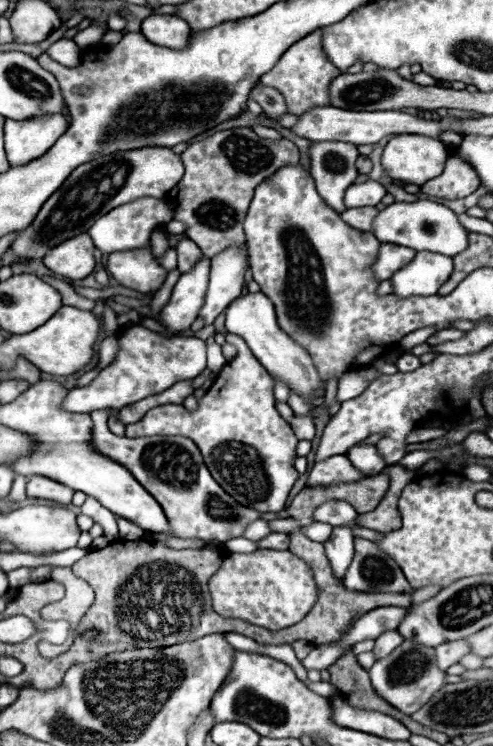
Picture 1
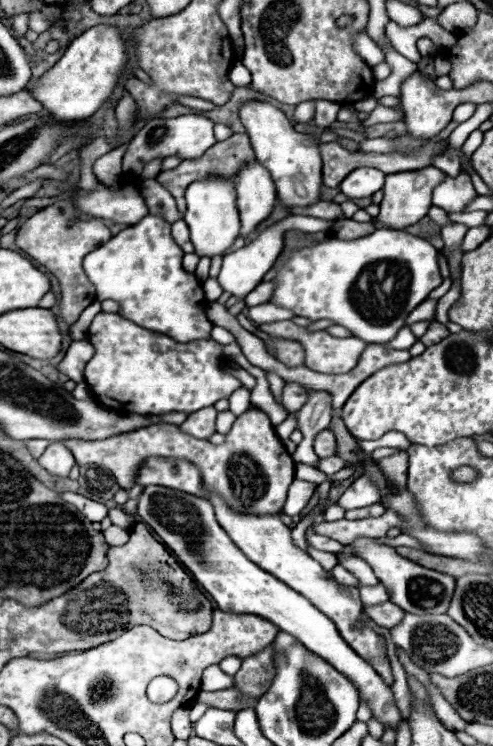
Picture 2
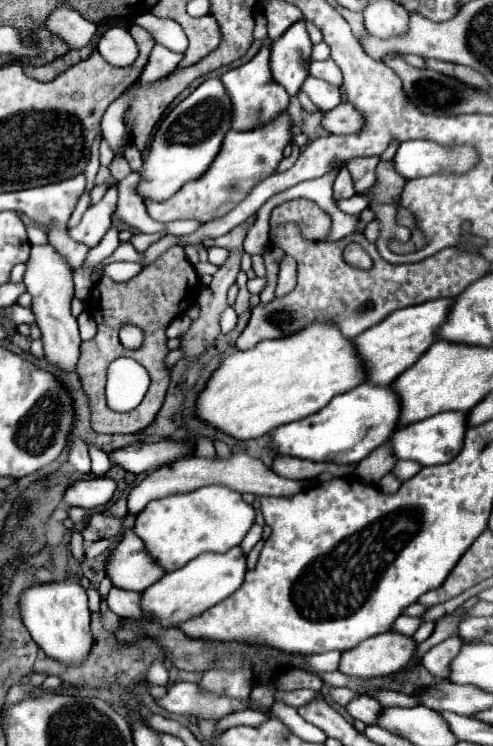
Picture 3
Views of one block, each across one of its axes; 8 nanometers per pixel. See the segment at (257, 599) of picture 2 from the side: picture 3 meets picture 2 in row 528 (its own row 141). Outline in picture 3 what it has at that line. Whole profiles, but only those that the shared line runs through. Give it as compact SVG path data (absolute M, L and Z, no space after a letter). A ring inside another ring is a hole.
M208 78L186 100L182 100L158 126L152 146L144 158L138 194L150 200L166 200L188 180L200 178L218 156L226 132L232 126L232 102L220 78Z

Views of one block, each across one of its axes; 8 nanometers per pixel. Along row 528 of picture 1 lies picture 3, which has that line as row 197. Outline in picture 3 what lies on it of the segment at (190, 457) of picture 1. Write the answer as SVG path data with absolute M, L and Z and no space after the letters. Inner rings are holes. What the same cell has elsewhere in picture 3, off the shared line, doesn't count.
M282 112L278 120L272 120L268 124L262 124L260 128L248 130L248 132L236 132L230 130L226 134L226 140L222 144L220 154L212 162L210 170L194 180L188 182L180 192L176 192L172 198L162 200L162 202L152 202L146 200L146 212L156 220L156 222L170 222L170 220L184 220L184 218L194 218L198 222L208 222L218 216L224 216L230 212L238 202L246 198L246 194L264 178L272 176L274 170L278 168L280 160L284 158L282 152L286 144L292 138L292 118L290 114Z

